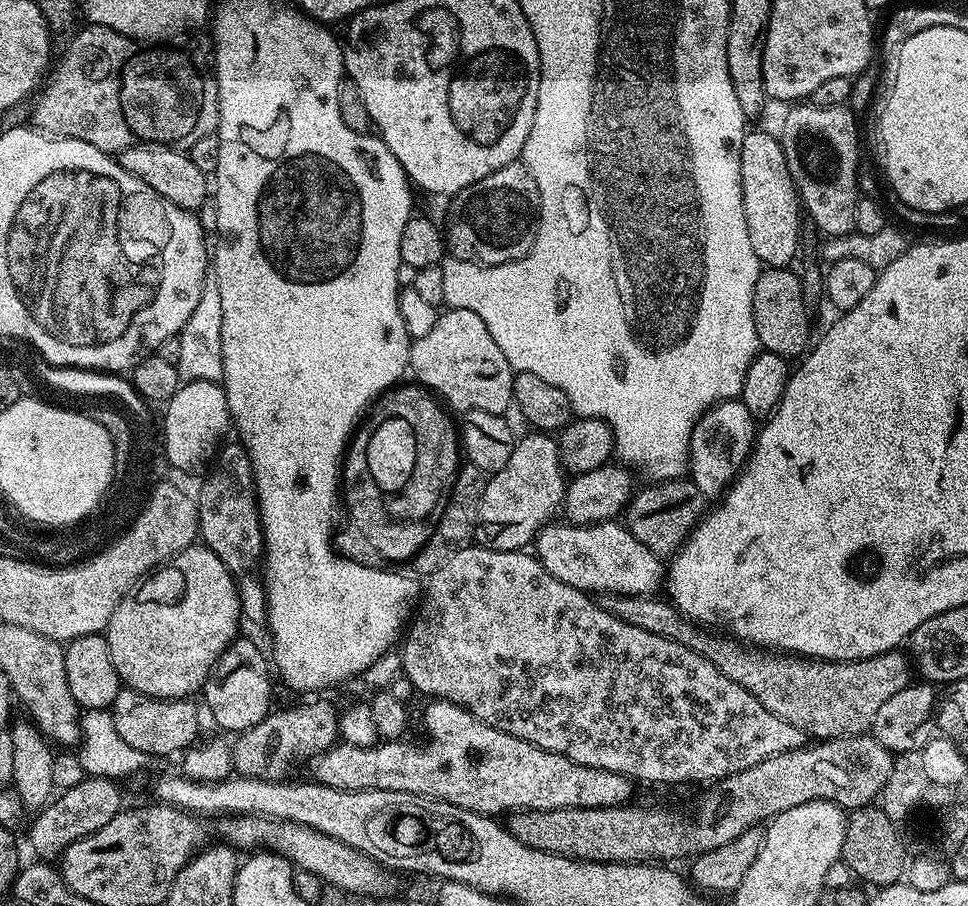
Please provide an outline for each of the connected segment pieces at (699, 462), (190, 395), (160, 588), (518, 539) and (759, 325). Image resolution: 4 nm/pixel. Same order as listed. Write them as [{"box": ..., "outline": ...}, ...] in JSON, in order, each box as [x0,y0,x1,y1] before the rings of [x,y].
[{"box":[687,398,757,497],"outline":[[[738,398],[724,400],[700,415],[690,438],[687,471],[704,497],[719,497],[740,475],[740,469],[752,452],[752,445],[756,443],[757,431],[757,421]]]},{"box":[162,380,230,473],"outline":[[[215,380],[181,383],[178,391],[166,402],[164,410],[162,433],[169,465],[180,472],[203,473],[221,447],[225,439],[224,431],[227,428],[229,431],[230,428],[228,403],[223,387]]]},{"box":[106,542,242,700],"outline":[[[197,542],[182,550],[178,555],[172,557],[166,564],[161,564],[147,578],[140,581],[135,589],[122,598],[122,602],[114,610],[106,629],[108,645],[110,646],[110,658],[114,658],[114,670],[118,670],[121,685],[138,690],[147,696],[153,696],[155,700],[183,700],[192,698],[203,689],[204,683],[207,682],[212,668],[218,662],[218,658],[230,647],[232,641],[237,639],[236,632],[242,625],[240,612],[239,590],[237,588],[237,577],[225,566],[222,558],[214,554],[214,550],[204,547],[203,543]]]},{"box":[474,430,566,552],"outline":[[[539,430],[529,433],[513,443],[506,466],[488,476],[476,519],[474,540],[479,547],[507,552],[527,549],[537,532],[555,517],[552,515],[561,511],[566,473],[560,461],[560,445],[551,435]]]},{"box":[752,267,812,358],"outline":[[[791,267],[770,268],[761,271],[758,282],[754,286],[752,313],[754,326],[760,339],[761,349],[773,352],[785,358],[803,357],[809,347],[808,331],[812,328],[812,320],[808,317],[809,297],[804,294],[804,281],[799,275],[792,273]]]}]

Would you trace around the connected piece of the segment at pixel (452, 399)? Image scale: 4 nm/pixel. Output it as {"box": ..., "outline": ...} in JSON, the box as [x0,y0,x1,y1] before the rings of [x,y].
{"box":[410,308,514,416],"outline":[[[448,308],[445,313],[445,316],[444,313],[437,315],[430,334],[422,334],[411,341],[410,372],[449,409],[457,408],[457,413],[485,412],[504,416],[507,408],[511,409],[514,404],[514,373],[510,362],[506,362],[506,354],[502,354],[498,342],[494,342],[490,330],[486,330],[486,322],[482,322],[474,310]]]}

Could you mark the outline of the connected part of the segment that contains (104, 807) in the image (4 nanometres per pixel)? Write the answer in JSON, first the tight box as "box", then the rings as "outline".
{"box":[27,775,126,862],"outline":[[[85,775],[82,782],[78,782],[78,786],[70,786],[63,789],[51,802],[44,805],[35,813],[36,821],[27,829],[28,840],[32,843],[32,848],[37,852],[39,859],[44,862],[52,862],[64,855],[64,851],[68,849],[74,842],[78,842],[82,838],[86,838],[90,834],[94,834],[98,830],[102,830],[102,826],[106,826],[106,822],[110,822],[110,818],[114,818],[114,814],[118,814],[125,807],[126,801],[120,793],[121,785],[117,781],[110,780],[106,776],[90,776]]]}

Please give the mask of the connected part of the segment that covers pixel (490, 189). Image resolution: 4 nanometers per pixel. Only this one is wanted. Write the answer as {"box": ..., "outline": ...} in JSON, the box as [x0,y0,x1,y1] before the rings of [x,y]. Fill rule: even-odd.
{"box":[446,163,540,266],"outline":[[[523,163],[494,170],[482,182],[474,182],[474,186],[457,192],[447,204],[446,248],[457,260],[475,260],[481,266],[504,264],[525,256],[534,242],[540,218],[540,195]]]}

